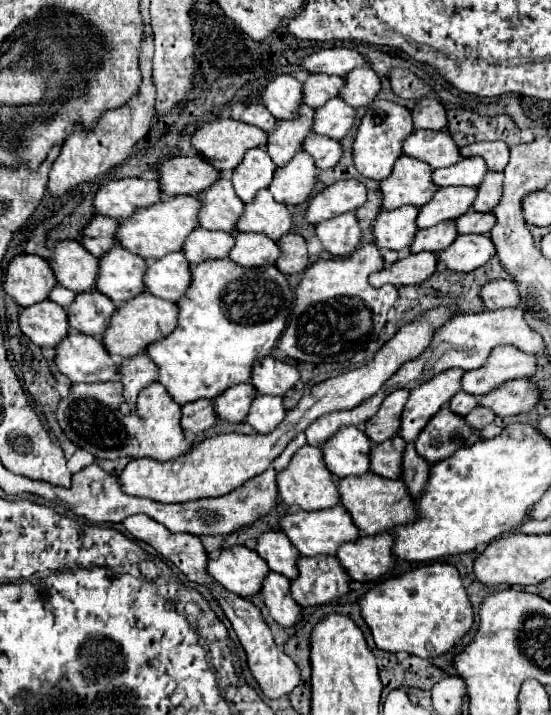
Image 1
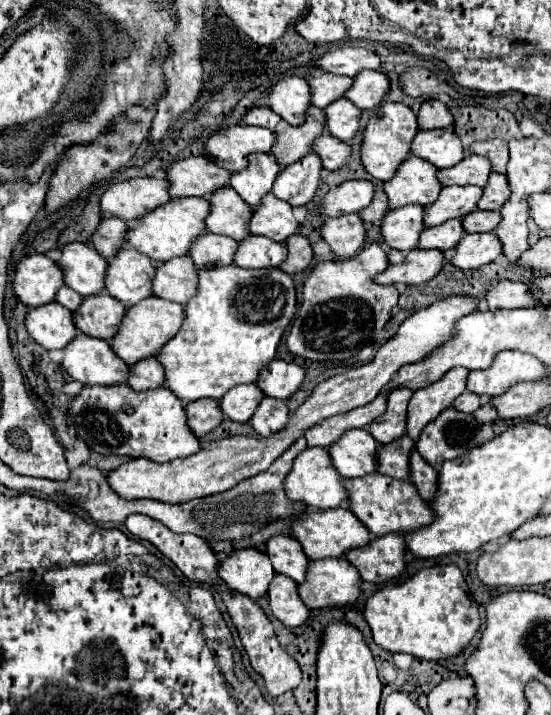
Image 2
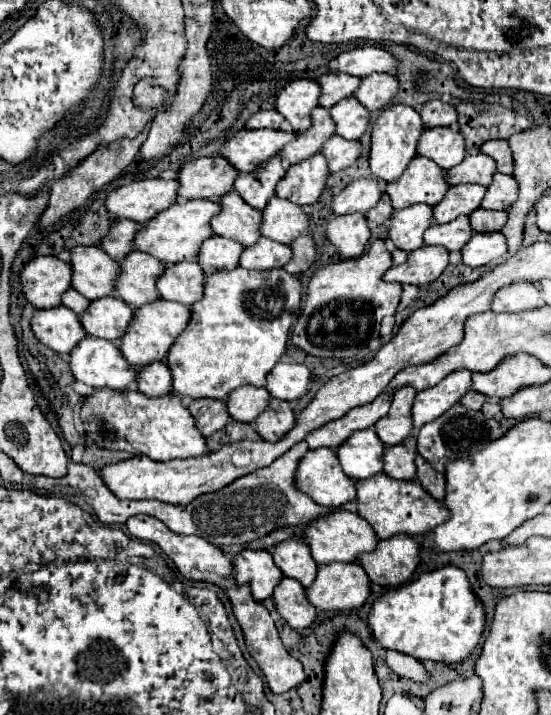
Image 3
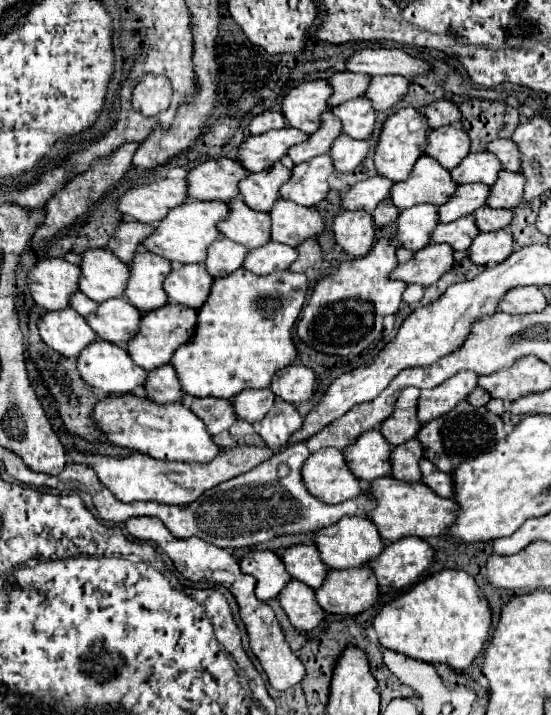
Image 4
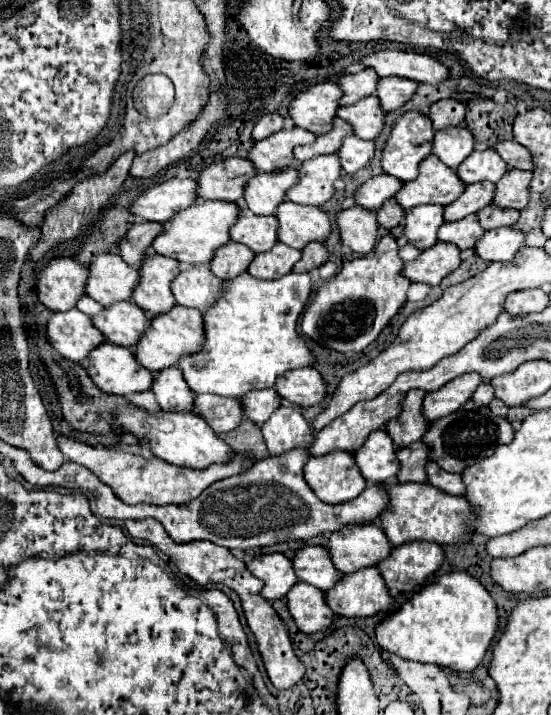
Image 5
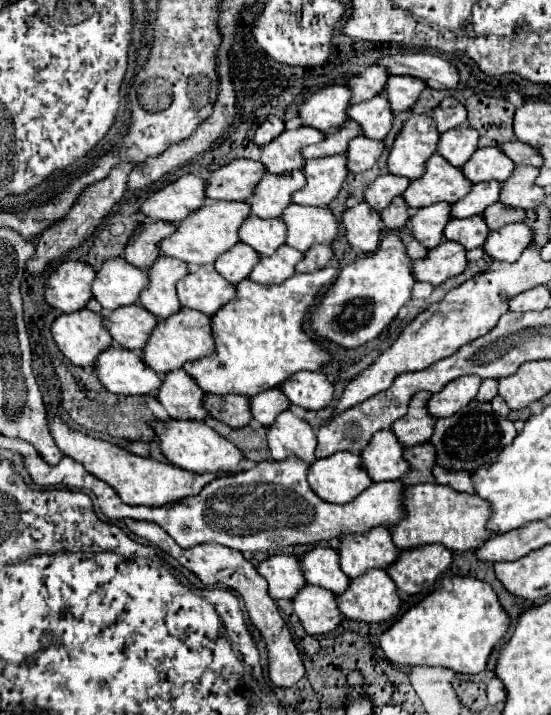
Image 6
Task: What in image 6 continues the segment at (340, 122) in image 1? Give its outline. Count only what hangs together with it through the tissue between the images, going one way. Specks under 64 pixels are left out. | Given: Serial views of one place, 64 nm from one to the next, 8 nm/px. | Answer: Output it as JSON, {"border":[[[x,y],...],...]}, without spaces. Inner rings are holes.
{"border":[[[384,96],[350,106],[348,118],[356,120],[362,128],[362,134],[372,140],[382,140],[392,128],[392,110]]]}

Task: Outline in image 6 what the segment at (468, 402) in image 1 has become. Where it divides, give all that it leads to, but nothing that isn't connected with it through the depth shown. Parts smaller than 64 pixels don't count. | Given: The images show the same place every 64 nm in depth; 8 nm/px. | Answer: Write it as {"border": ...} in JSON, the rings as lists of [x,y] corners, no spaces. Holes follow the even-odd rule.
{"border":[[[488,378],[488,380],[482,382],[476,400],[480,400],[480,402],[490,402],[496,394],[498,394],[498,382],[492,380],[492,378]]]}

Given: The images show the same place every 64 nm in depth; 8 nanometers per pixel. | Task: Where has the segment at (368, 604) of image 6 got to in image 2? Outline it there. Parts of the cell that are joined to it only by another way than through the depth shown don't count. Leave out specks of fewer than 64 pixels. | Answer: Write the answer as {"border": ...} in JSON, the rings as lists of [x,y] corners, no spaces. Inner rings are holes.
{"border":[[[344,558],[310,560],[304,584],[298,584],[300,600],[310,608],[344,606],[360,596],[360,574]]]}

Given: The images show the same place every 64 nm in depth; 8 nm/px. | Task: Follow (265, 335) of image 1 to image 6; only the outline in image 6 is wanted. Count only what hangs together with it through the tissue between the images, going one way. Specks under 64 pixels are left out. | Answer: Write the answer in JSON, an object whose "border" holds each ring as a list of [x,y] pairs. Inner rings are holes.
{"border":[[[326,266],[314,274],[292,274],[282,284],[256,284],[250,278],[242,280],[236,286],[236,300],[230,300],[216,312],[216,316],[210,316],[210,328],[214,336],[214,354],[204,356],[200,360],[194,360],[192,364],[184,364],[184,370],[192,380],[202,388],[206,394],[244,394],[254,396],[262,390],[278,388],[286,378],[300,370],[318,370],[322,364],[330,360],[330,352],[326,352],[318,342],[310,340],[304,330],[302,322],[308,316],[314,296],[318,290],[330,282],[336,274],[334,266]]]}

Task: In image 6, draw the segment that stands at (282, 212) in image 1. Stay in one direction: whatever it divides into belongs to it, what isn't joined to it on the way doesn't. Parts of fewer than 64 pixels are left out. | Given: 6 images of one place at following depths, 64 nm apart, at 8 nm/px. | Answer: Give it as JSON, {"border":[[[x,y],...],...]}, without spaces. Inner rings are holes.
{"border":[[[288,204],[282,220],[288,226],[286,244],[300,252],[312,244],[330,244],[338,234],[338,220],[328,208]]]}

